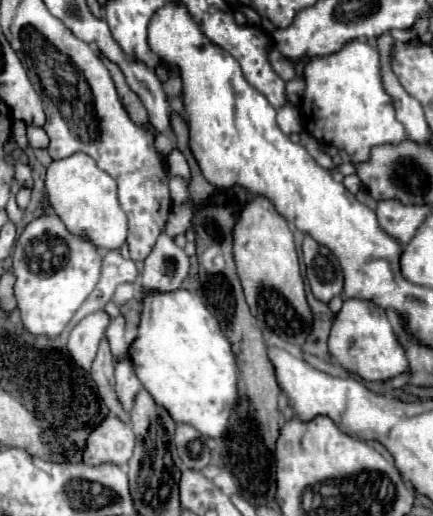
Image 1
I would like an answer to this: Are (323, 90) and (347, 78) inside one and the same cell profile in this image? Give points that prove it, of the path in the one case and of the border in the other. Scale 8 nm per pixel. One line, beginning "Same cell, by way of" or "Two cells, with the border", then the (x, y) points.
Same cell, by way of (330, 85)

